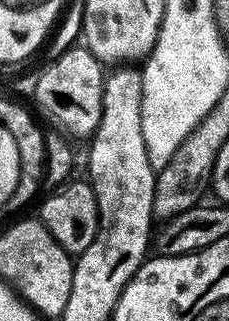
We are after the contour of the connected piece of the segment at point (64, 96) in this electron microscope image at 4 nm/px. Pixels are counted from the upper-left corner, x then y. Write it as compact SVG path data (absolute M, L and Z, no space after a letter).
M77 45L67 48L50 67L43 68L36 78L36 106L38 103L58 123L54 124L70 136L92 136L101 120L101 98L105 84L103 64L84 45Z

